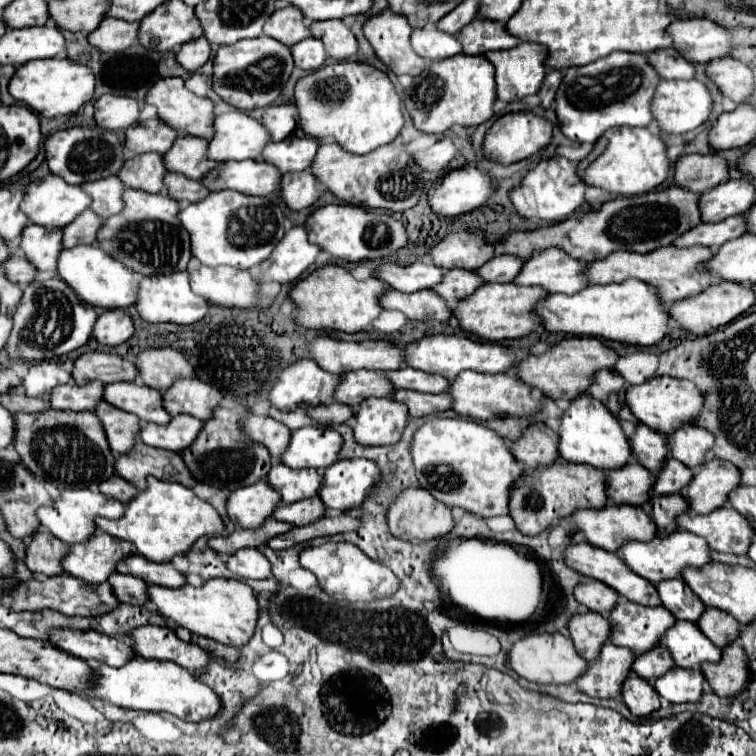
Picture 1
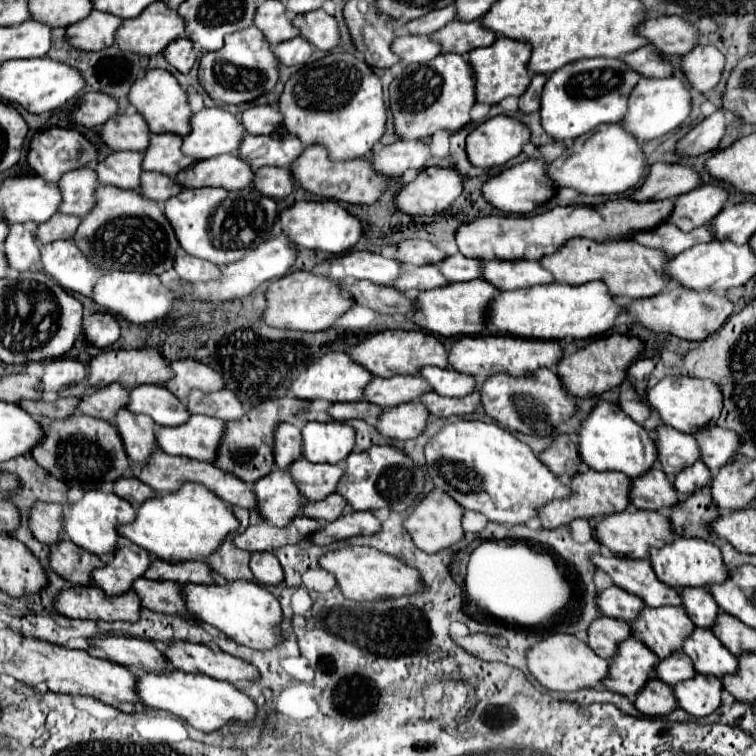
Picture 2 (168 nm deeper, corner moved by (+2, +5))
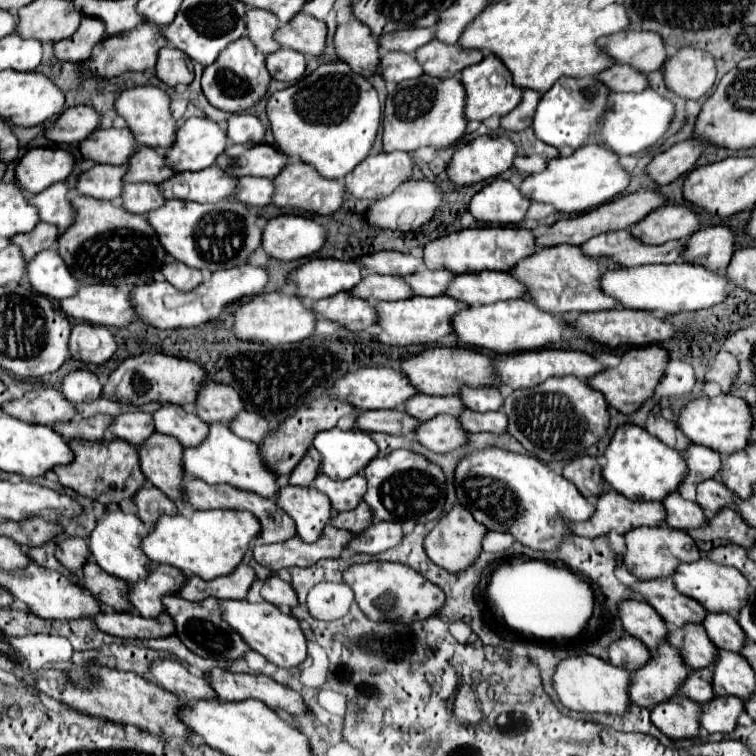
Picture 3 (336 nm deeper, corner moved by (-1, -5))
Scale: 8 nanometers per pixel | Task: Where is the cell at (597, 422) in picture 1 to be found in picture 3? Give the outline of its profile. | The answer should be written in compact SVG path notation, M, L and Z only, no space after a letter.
M621 424L615 430L611 442L603 452L603 458L605 460L601 474L605 482L631 500L663 500L667 494L677 490L687 472L685 460L677 450L665 446L645 428L639 428L635 424Z

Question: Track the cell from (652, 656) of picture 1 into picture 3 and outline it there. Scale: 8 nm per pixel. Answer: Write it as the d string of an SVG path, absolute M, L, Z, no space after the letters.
M699 668L699 670L693 670L681 684L679 692L685 694L687 698L695 700L697 704L705 704L709 702L715 692L711 688L711 676L713 676L713 670L711 668Z

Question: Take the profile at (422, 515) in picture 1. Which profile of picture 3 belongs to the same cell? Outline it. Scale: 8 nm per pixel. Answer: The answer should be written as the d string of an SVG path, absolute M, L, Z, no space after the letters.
M455 504L437 524L435 528L425 536L423 548L427 552L427 556L441 568L449 570L449 572L459 572L465 570L467 566L473 564L473 560L479 556L481 552L481 538L487 532L487 528L479 522L475 522L475 518L471 516L469 510L465 510L463 506Z

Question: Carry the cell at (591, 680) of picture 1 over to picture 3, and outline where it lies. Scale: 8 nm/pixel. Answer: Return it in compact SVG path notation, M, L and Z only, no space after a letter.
M659 642L647 664L631 674L629 698L633 704L651 710L669 696L675 696L685 676L687 668L679 652L675 652L675 648L665 642Z

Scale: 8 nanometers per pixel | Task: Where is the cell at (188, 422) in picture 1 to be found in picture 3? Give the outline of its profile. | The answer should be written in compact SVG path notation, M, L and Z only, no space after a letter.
M215 422L209 426L207 438L199 446L183 450L183 470L195 478L205 480L207 484L231 484L235 488L251 490L251 492L257 492L267 498L275 496L275 492L279 490L277 478L269 472L269 468L265 468L265 464L259 456L257 444L235 436L221 422Z

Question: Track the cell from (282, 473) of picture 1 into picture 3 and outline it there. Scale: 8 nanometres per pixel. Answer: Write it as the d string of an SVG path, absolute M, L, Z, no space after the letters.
M319 472L313 486L331 500L331 508L335 512L345 512L355 508L367 490L367 482L361 474L355 474L347 480L331 480L329 476Z

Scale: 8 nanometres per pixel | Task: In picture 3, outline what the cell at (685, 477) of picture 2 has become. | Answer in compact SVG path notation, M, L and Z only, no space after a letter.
M709 478L703 480L701 484L697 484L697 504L707 510L707 512L715 512L717 508L723 506L735 506L737 504L737 496L729 492L729 488L717 480L717 478Z

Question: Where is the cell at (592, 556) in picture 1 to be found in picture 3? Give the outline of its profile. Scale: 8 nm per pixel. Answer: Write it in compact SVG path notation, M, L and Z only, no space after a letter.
M655 578L655 580L641 580L629 586L633 594L645 598L649 606L665 620L669 628L683 626L685 622L701 622L705 608L689 596L683 596L675 590L671 578Z

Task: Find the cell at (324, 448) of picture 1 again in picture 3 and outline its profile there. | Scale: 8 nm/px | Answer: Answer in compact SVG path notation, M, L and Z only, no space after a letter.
M325 430L313 440L321 454L321 472L333 480L359 474L377 456L377 444L361 430Z

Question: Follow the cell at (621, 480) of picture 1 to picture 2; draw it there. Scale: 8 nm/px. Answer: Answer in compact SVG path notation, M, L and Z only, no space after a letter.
M652 468L644 476L634 480L630 492L630 504L638 510L668 510L678 502L674 484L660 468Z

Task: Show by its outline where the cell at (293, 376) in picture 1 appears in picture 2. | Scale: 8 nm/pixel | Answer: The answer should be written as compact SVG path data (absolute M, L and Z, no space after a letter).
M330 352L330 354L324 354L322 358L318 358L316 362L312 362L290 386L290 392L296 398L304 398L304 400L324 398L330 402L358 402L364 398L364 388L374 378L376 376L370 370L366 370L362 364L354 362L346 352Z

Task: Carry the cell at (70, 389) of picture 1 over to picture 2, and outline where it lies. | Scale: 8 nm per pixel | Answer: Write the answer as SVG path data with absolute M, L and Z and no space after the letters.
M114 384L114 386L106 386L104 390L96 390L94 394L82 396L78 410L86 416L94 416L110 422L116 418L116 410L128 406L128 398L130 398L128 390L122 388L120 384Z

